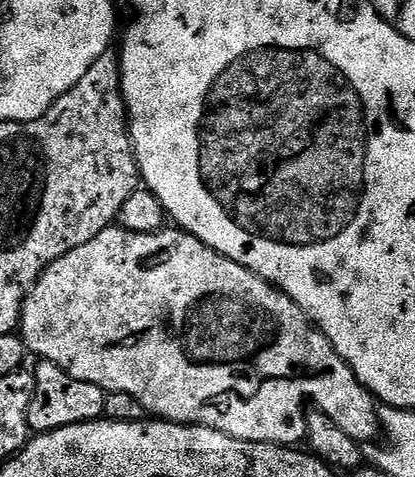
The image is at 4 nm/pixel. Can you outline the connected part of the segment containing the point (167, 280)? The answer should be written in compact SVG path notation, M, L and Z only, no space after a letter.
M110 227L95 235L91 243L83 243L83 247L75 247L75 251L64 253L43 270L25 296L21 308L19 336L25 342L26 350L30 354L38 353L36 356L40 360L55 363L83 383L100 385L106 393L127 391L127 395L135 395L135 399L143 403L146 414L157 419L176 421L178 425L205 425L240 441L293 447L305 441L307 431L305 401L313 401L309 403L331 415L331 419L335 419L335 423L339 423L339 427L343 427L343 431L347 431L351 439L369 443L376 438L373 436L378 436L379 433L378 402L369 389L363 387L363 383L359 383L355 371L351 371L349 364L339 356L332 343L325 338L325 334L306 317L303 310L277 286L264 281L247 267L227 259L219 251L207 247L207 243L193 237L184 229L166 227L157 233L136 233L130 229Z

